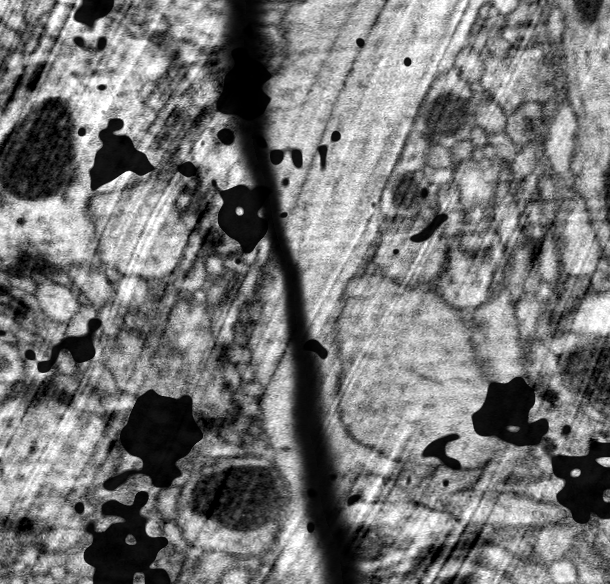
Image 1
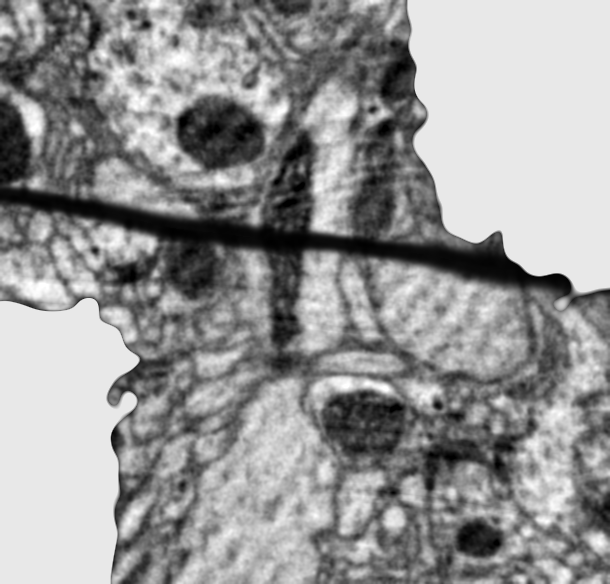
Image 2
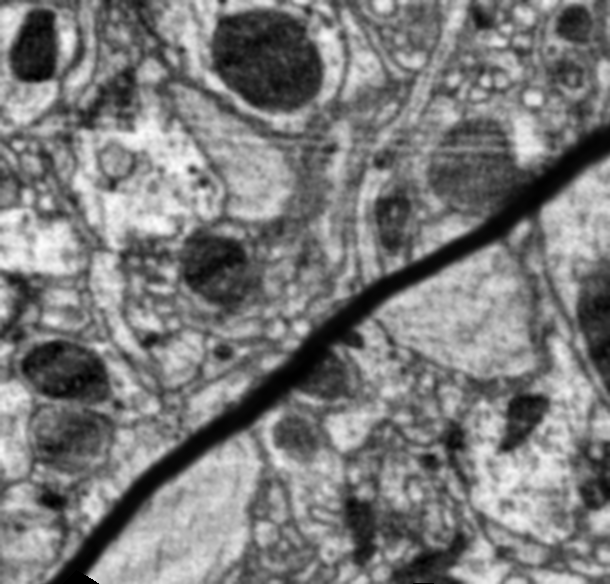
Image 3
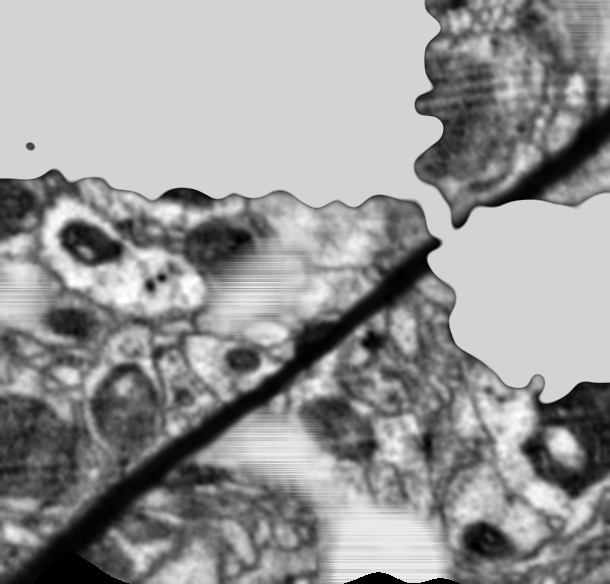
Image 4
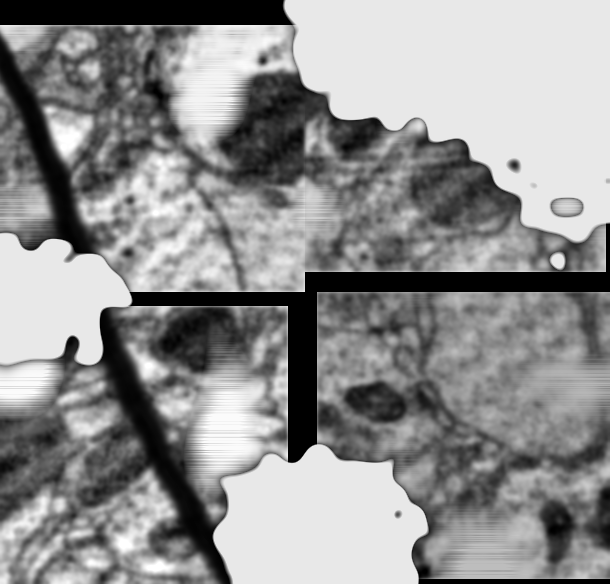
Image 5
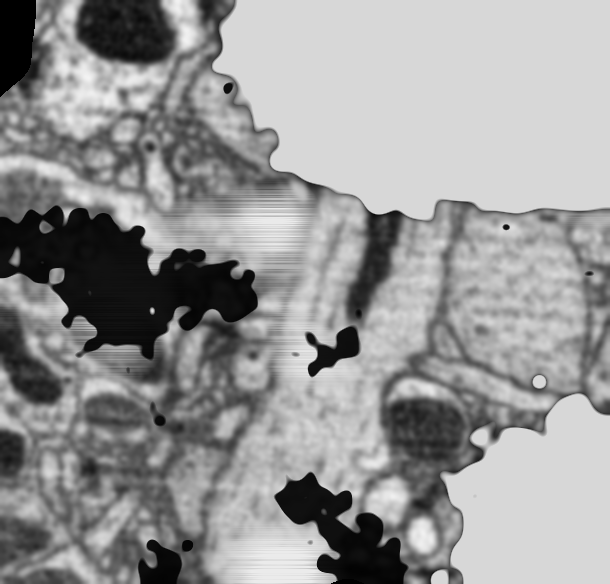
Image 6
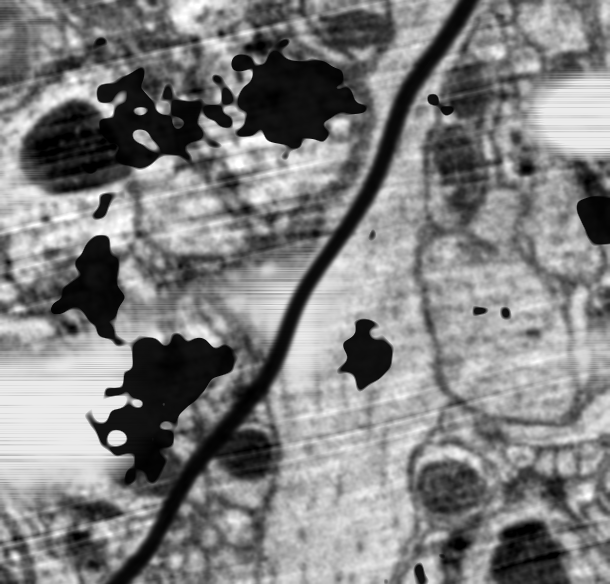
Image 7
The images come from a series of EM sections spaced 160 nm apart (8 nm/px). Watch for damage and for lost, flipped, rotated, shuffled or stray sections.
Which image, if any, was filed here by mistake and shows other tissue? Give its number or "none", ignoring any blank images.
none

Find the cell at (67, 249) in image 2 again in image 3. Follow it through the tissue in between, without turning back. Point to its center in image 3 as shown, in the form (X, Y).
(108, 280)

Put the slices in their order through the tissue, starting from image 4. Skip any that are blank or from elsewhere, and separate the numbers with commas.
4, 5, 3, 2, 6, 7, 1

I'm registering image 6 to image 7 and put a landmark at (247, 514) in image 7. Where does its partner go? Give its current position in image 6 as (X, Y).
(225, 423)

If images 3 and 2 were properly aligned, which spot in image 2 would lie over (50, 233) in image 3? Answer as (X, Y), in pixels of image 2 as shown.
(37, 279)

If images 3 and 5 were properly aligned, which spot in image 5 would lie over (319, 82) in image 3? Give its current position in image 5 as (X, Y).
(313, 106)

